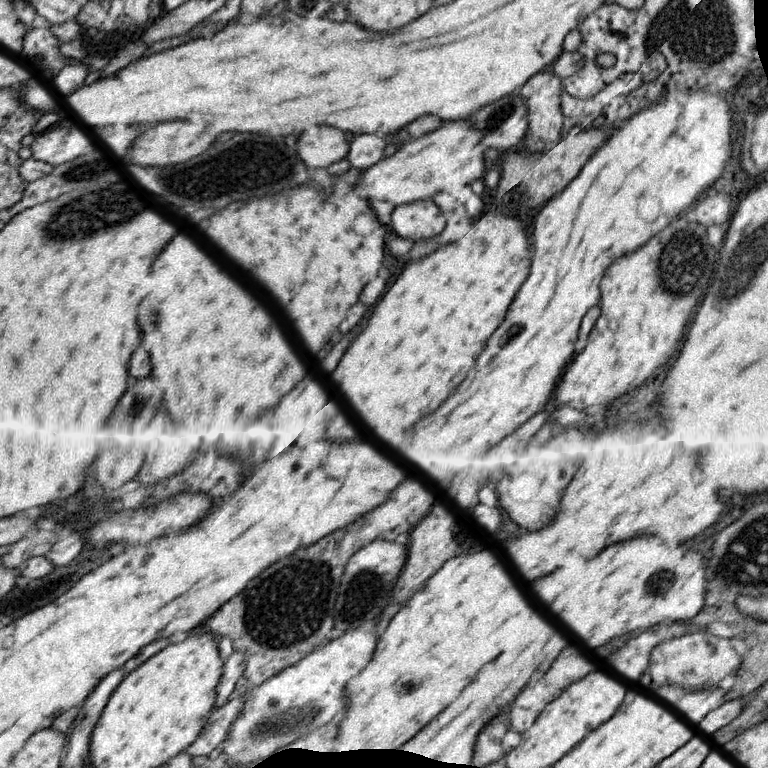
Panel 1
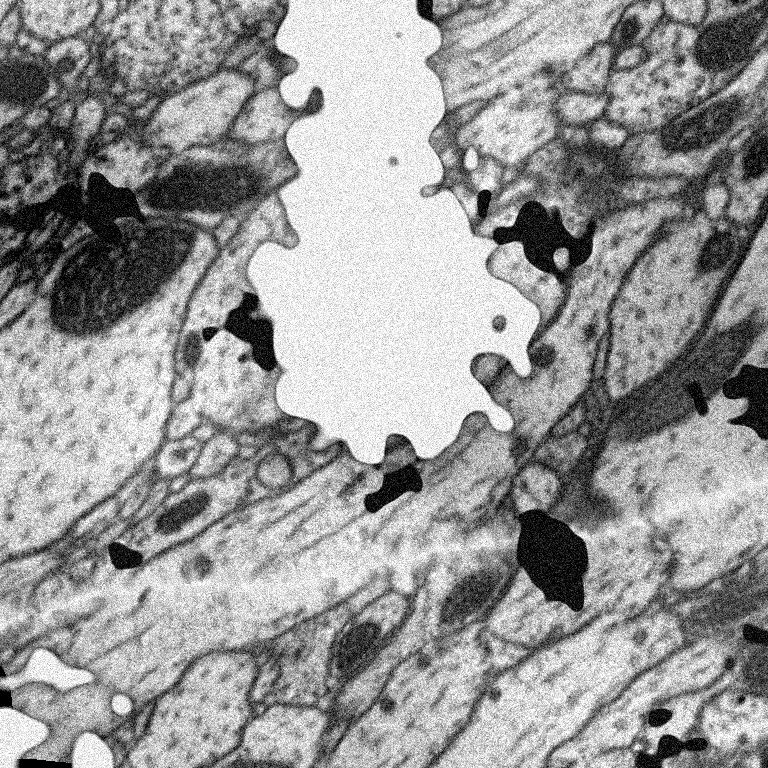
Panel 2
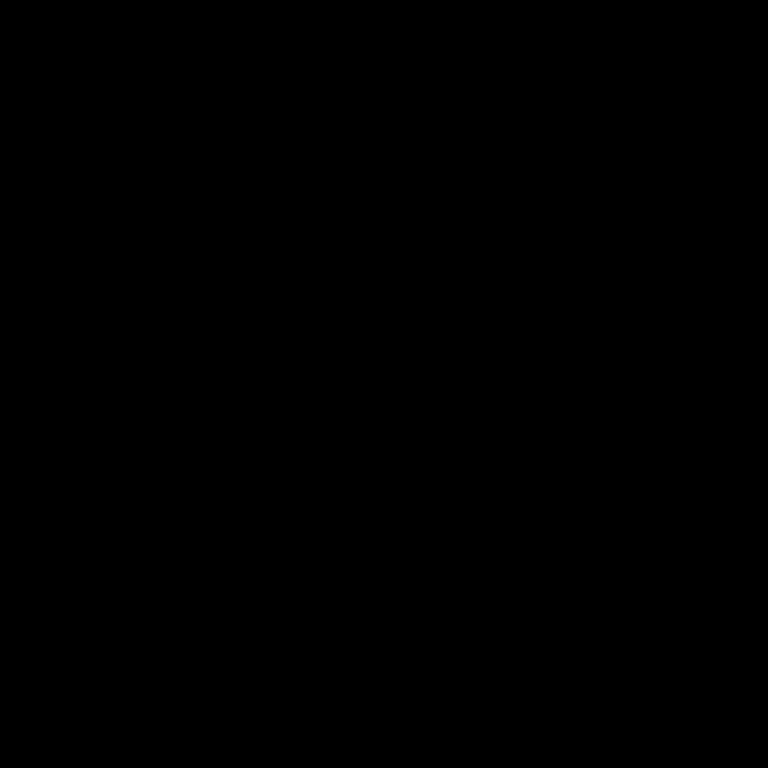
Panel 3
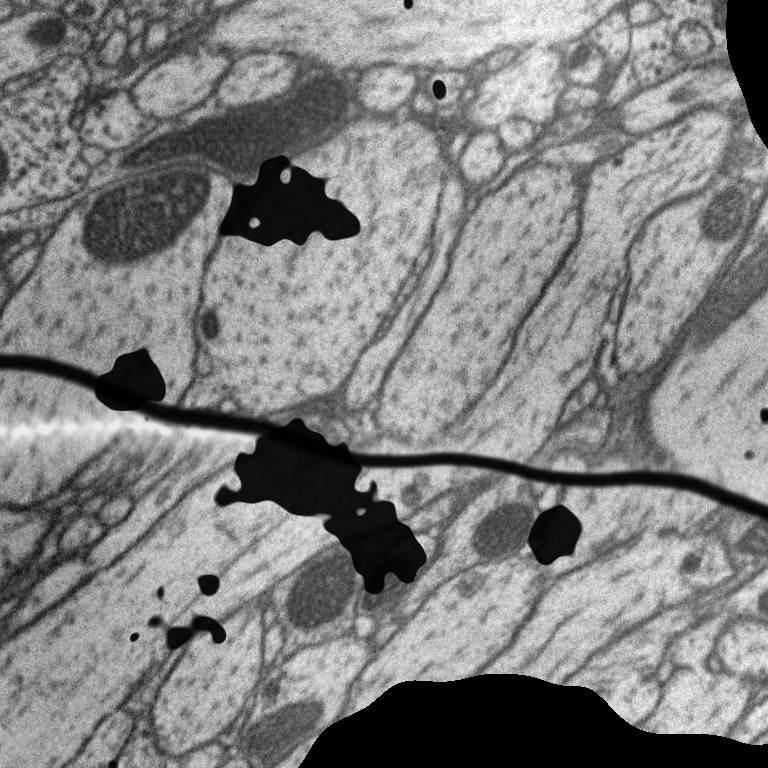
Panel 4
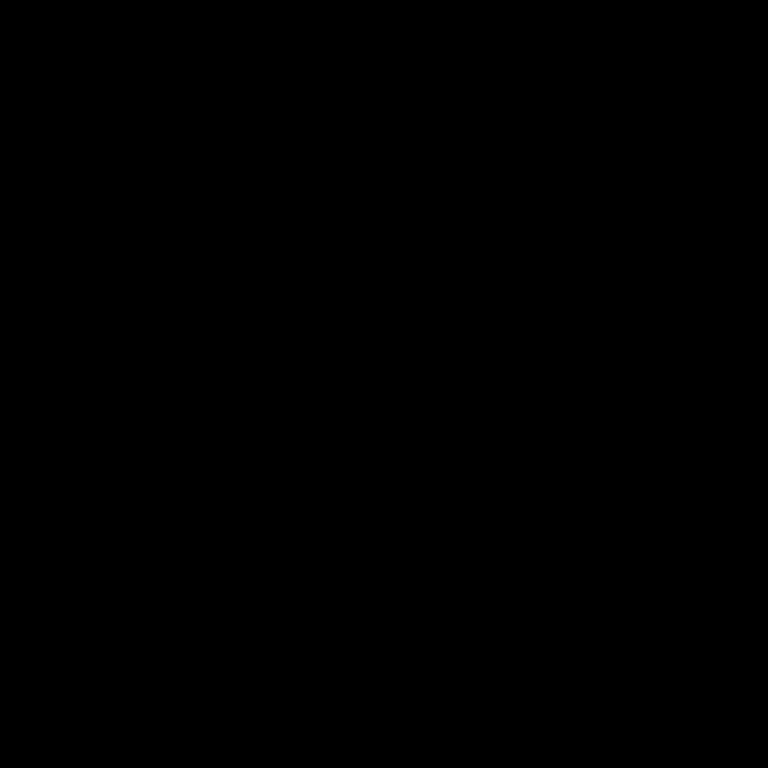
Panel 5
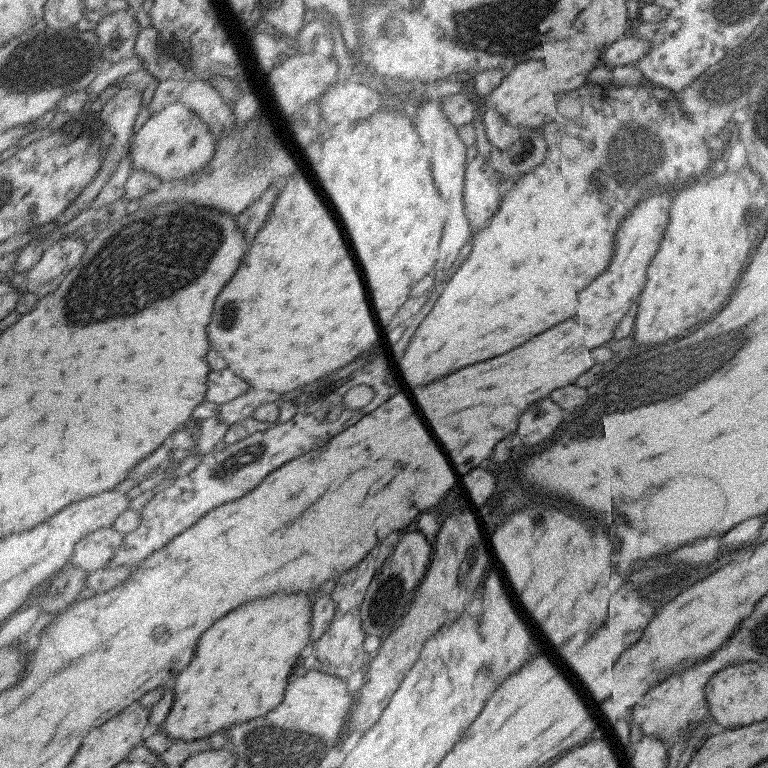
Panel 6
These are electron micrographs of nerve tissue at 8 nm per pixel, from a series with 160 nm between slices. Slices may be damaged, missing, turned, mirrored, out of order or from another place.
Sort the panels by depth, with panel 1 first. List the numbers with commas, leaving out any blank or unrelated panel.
1, 4, 2, 6

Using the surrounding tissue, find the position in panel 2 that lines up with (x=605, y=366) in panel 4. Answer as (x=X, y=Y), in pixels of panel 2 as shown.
(x=590, y=413)

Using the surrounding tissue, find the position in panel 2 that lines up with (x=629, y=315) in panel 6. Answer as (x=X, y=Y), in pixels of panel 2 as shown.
(x=604, y=343)

